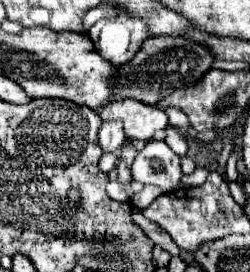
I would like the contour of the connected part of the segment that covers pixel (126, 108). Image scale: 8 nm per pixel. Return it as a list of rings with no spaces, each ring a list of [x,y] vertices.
[[[116,99],[110,101],[100,111],[102,121],[120,119],[124,123],[124,133],[130,139],[150,141],[152,135],[168,127],[168,117],[162,109],[138,103],[138,99]]]

